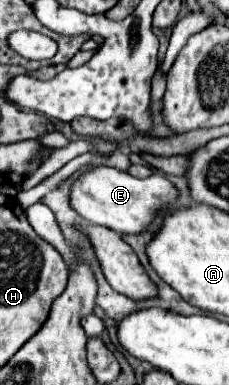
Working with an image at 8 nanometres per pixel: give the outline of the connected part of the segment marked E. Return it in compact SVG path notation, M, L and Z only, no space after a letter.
M100 165L100 167L92 167L84 171L74 181L70 203L90 225L104 225L118 233L122 231L122 233L136 235L136 233L146 231L156 221L156 217L164 209L164 203L172 203L178 197L180 197L180 191L164 175L152 175L148 179L138 179L114 167Z

